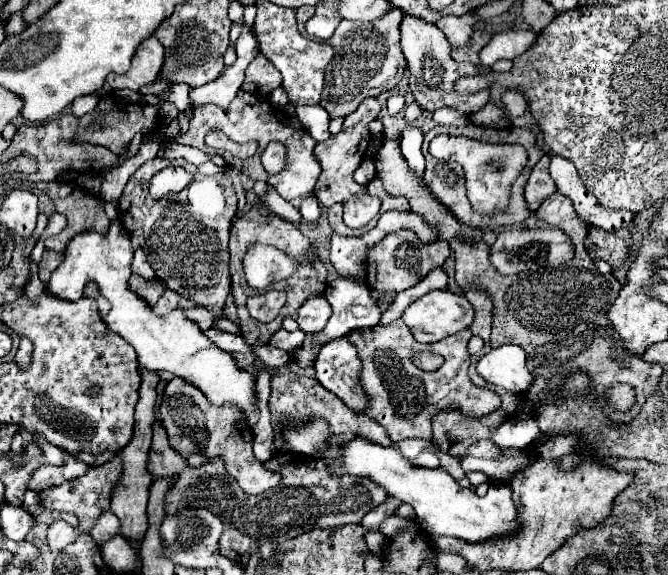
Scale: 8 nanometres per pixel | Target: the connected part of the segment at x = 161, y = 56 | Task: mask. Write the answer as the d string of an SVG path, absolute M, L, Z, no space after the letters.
M155 36L143 40L139 46L139 52L133 58L131 70L127 74L109 74L107 82L113 90L139 90L145 84L151 84L157 80L157 76L163 70L163 60L165 60L165 48L159 44Z

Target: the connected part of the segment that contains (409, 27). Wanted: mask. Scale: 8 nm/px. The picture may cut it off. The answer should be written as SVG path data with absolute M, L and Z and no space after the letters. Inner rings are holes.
M407 18L401 22L401 48L409 66L409 86L415 96L415 100L429 112L443 108L443 106L455 106L465 116L481 110L487 104L489 90L481 90L477 94L455 94L453 84L461 76L477 74L477 68L473 64L459 64L449 56L451 44L447 42L445 34L435 26L427 24L421 18Z

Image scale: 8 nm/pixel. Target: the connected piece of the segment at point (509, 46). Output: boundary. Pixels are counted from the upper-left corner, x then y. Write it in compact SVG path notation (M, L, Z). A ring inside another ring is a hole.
M517 30L517 32L503 32L495 34L487 46L479 52L479 62L483 66L493 66L501 58L513 60L515 56L523 54L531 44L535 44L537 34L531 30Z

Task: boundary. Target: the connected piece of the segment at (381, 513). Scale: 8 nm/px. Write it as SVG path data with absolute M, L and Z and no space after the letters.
M387 498L387 502L385 504L381 504L381 506L377 506L377 508L373 508L371 512L367 512L365 516L363 516L363 520L361 520L361 524L367 528L367 530L379 530L379 524L387 518L387 516L391 516L391 514L395 514L395 510L397 510L397 506L399 506L401 502L399 500L395 500L395 498Z

